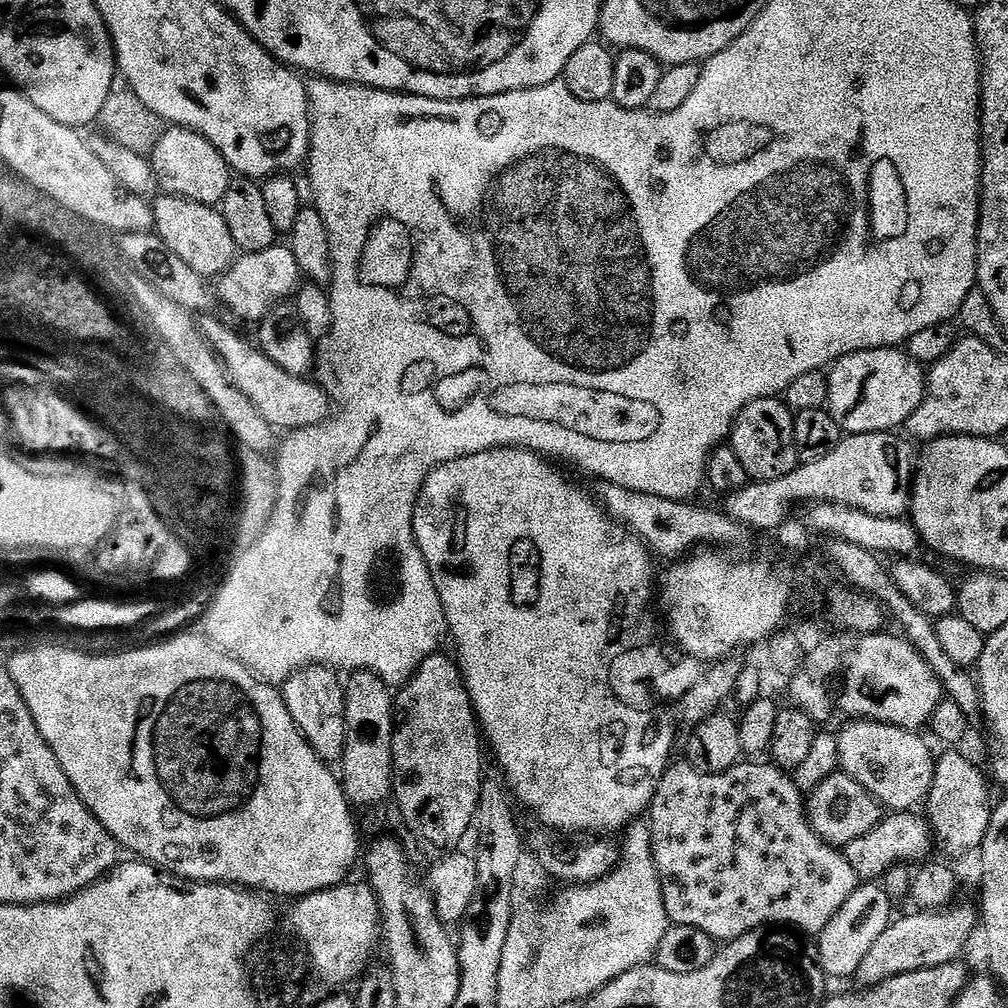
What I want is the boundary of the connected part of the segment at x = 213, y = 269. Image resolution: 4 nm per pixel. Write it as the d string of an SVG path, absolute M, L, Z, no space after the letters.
M167 194L161 197L151 207L152 216L156 220L155 235L160 235L165 249L186 262L201 278L223 277L238 260L238 249L223 215L210 206L189 204L186 200Z

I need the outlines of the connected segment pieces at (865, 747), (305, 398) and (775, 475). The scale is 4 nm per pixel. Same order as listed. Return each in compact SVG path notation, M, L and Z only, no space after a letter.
M856 718L838 732L840 741L840 763L843 775L854 778L854 782L876 797L885 809L893 813L911 813L916 807L923 805L931 794L932 786L936 782L937 761L932 760L932 752L928 749L926 741L920 737L921 733L916 730L906 728L896 728L892 724L879 724L876 720L867 718Z
M224 325L213 326L210 345L217 357L224 361L228 374L236 385L236 391L256 407L260 416L266 418L266 422L271 424L273 429L303 430L323 425L329 419L330 404L319 387L311 388L306 382L307 379L291 376L271 355L264 353L263 356L258 349L251 348L246 341Z
M769 398L750 402L739 414L730 433L730 447L738 454L738 462L746 466L746 474L753 481L781 480L798 467L798 453L794 438L794 413L783 399Z

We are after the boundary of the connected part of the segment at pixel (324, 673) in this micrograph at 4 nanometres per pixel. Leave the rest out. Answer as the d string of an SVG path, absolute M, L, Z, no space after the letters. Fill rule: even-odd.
M316 666L292 677L282 688L284 705L290 710L290 718L294 718L296 729L329 766L339 765L343 761L350 733L345 685L339 678L335 671Z

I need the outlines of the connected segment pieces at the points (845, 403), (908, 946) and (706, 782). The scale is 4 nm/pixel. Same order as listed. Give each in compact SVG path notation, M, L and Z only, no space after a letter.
M899 347L871 348L841 356L827 373L828 402L826 410L849 436L891 433L896 427L907 425L924 400L926 376L907 351Z
M958 907L948 911L920 910L915 913L917 916L904 916L901 920L899 917L889 924L882 938L878 938L872 947L872 952L863 959L856 971L855 981L859 981L864 988L871 988L895 976L957 963L972 931L978 928L977 913L975 916L970 909Z
M683 762L684 764L673 763L668 768L664 777L660 780L660 784L656 787L656 797L652 799L650 805L650 817L652 816L652 824L650 823L650 839L652 841L652 854L656 858L656 869L660 871L660 883L664 885L664 905L668 911L668 919L673 925L682 928L697 928L702 930L706 934L710 934L717 942L731 942L734 940L741 940L742 937L747 936L751 932L758 932L767 929L769 926L784 926L780 924L789 924L789 929L799 930L801 933L813 932L813 934L819 934L826 930L828 923L836 917L836 914L846 906L846 902L853 894L856 893L858 887L858 877L854 870L854 867L850 866L850 862L847 860L845 853L841 849L833 848L832 845L827 844L826 841L821 838L812 825L808 823L808 813L806 811L806 800L802 795L801 789L798 787L797 781L793 779L787 771L781 770L771 763L768 764L756 764L760 762L741 762L736 767L729 770L729 772L723 772L722 774L710 774L709 772L699 772L692 763Z

